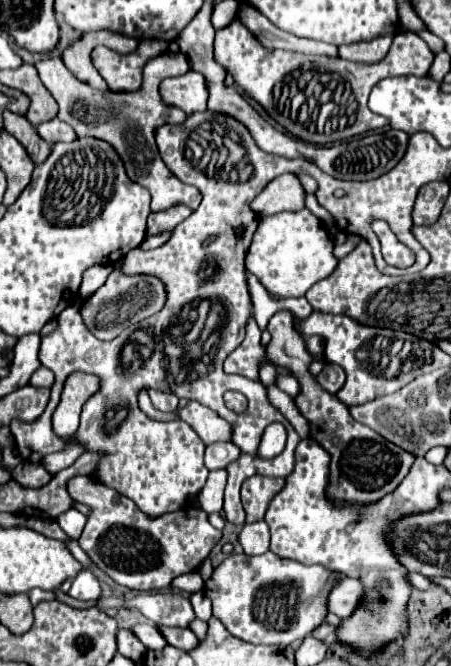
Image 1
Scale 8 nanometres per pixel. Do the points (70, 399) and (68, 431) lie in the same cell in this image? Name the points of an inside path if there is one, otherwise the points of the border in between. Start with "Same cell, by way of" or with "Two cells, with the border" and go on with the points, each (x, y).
Same cell, by way of (67, 415)

